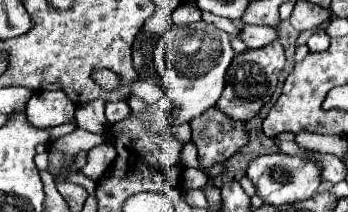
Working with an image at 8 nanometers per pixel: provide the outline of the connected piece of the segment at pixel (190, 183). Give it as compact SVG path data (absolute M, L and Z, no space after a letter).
M187 167L183 177L181 177L181 187L183 189L201 189L201 187L205 187L205 183L207 183L207 175L201 173L201 169Z

